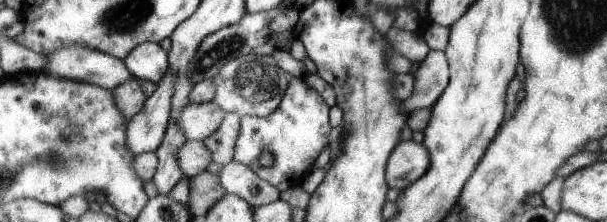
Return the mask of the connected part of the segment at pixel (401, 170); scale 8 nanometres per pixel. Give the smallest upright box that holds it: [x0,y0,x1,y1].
[386,141,429,191]

